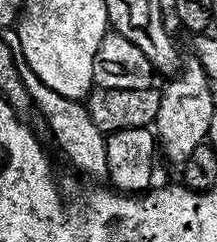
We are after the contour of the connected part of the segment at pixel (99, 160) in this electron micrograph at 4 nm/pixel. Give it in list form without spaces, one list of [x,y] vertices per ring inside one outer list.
[[[22,57],[17,58],[16,64],[18,65],[18,73],[22,77],[22,85],[26,85],[26,93],[30,93],[35,110],[44,114],[44,119],[48,122],[48,127],[52,130],[52,135],[56,138],[57,145],[64,150],[65,157],[82,174],[89,175],[92,179],[107,180],[108,158],[106,157],[106,149],[108,148],[108,140],[100,132],[98,125],[94,125],[87,106],[83,102],[67,99],[58,93],[54,93],[54,89],[50,89],[45,85],[36,76],[34,69],[30,69],[30,65]]]

